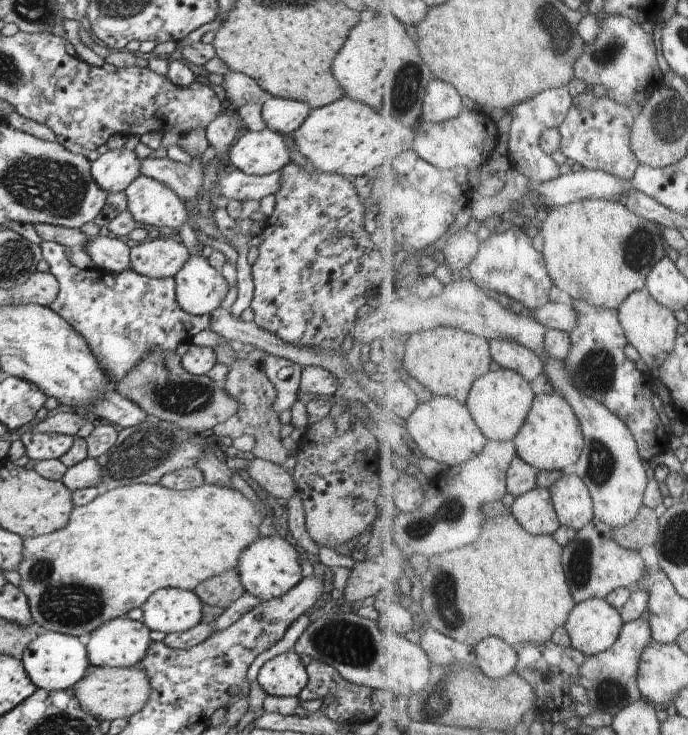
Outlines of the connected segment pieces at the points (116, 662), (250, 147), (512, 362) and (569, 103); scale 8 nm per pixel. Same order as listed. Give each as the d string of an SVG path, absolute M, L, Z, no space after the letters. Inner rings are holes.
M127 616L105 622L84 640L90 664L115 669L134 667L152 642L143 621Z
M266 128L242 132L227 152L229 168L247 175L267 175L282 170L290 160L286 137Z
M496 339L492 341L498 367L506 367L521 372L530 382L545 374L542 355L530 347L516 341Z
M567 87L550 88L550 90L526 100L526 102L521 102L510 110L512 122L509 131L510 151L508 156L513 167L520 168L528 177L540 183L565 174L567 171L565 165L558 164L556 158L544 150L541 142L545 132L562 126L572 110L574 99L574 94Z

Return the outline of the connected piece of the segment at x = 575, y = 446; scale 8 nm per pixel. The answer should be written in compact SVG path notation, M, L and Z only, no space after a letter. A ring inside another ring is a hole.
M539 394L527 424L515 438L520 456L524 457L532 466L541 471L569 471L587 448L587 434L584 432L583 420L562 394Z

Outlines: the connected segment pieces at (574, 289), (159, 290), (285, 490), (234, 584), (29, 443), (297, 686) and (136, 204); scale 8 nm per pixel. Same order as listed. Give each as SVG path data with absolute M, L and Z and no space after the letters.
M586 199L576 201L575 203L566 206L557 206L549 210L549 216L544 222L541 234L545 240L543 253L547 260L547 267L550 270L552 278L555 280L555 285L560 290L567 292L572 299L578 301L588 301L592 305L599 307L608 307L609 309L620 309L621 306L634 294L636 291L644 291L648 286L650 273L670 254L670 244L664 238L664 233L667 232L665 224L653 221L652 219L644 218L642 215L634 211L622 201L613 201L608 199Z
M44 242L38 245L41 248L43 259L49 264L49 271L59 282L59 293L50 308L59 314L69 325L79 332L90 347L100 368L111 379L116 387L121 378L152 349L175 351L178 344L188 342L192 336L201 330L209 330L210 317L208 315L193 315L182 310L175 297L175 282L173 278L151 279L139 275L130 269L120 273L108 273L106 270L83 270L70 263L64 254L64 246L56 242Z
M250 456L247 472L254 482L258 482L272 496L288 500L298 492L291 470L272 461Z
M228 569L204 582L194 590L203 604L226 608L245 593L236 569Z
M27 429L17 434L25 446L25 454L35 461L59 459L66 454L75 437L56 433L32 433Z
M294 648L266 661L257 681L268 695L298 697L309 681L307 668Z
M141 174L136 178L125 190L125 194L127 210L138 224L148 224L148 226L158 226L158 228L175 228L178 231L190 217L189 210L181 201L181 194L177 194L171 188L146 175Z

